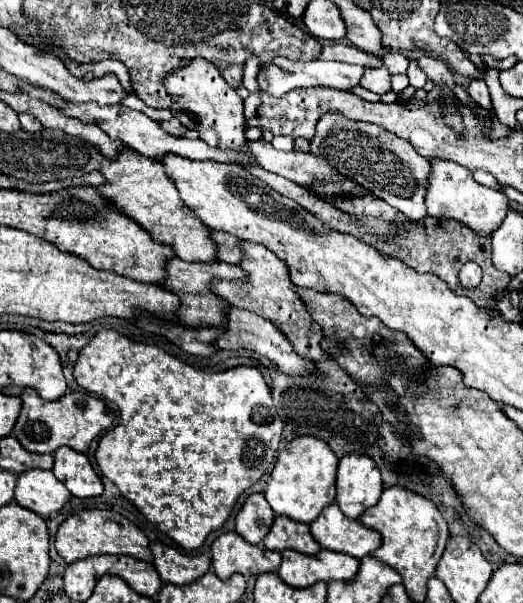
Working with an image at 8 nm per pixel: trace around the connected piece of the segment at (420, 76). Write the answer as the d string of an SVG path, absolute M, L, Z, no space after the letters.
M412 59L410 67L408 67L408 77L410 77L410 85L416 89L422 89L426 83L426 73L418 67L418 63Z

